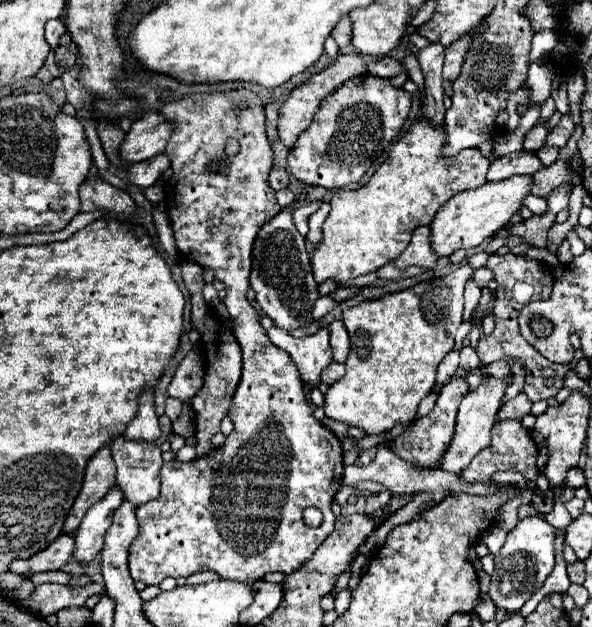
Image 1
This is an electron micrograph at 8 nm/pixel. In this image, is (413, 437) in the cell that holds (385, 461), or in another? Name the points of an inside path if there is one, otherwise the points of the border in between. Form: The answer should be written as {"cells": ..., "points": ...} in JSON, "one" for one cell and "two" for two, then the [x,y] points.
{"cells":"two","points":[[386,443],[396,456],[412,463],[414,466],[432,470],[440,469]]}

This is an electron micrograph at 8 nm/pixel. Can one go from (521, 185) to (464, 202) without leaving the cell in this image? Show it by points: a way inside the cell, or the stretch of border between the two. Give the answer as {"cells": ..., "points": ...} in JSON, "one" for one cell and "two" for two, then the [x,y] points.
{"cells":"one","points":[[480,199]]}

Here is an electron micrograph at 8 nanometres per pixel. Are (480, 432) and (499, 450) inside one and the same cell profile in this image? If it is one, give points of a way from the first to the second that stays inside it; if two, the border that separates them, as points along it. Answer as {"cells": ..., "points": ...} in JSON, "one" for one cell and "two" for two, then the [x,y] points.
{"cells":"two","points":[[460,475],[462,470],[470,464],[472,458],[478,452],[481,452],[484,448],[489,448],[489,443],[492,441],[492,430],[497,421]]}

